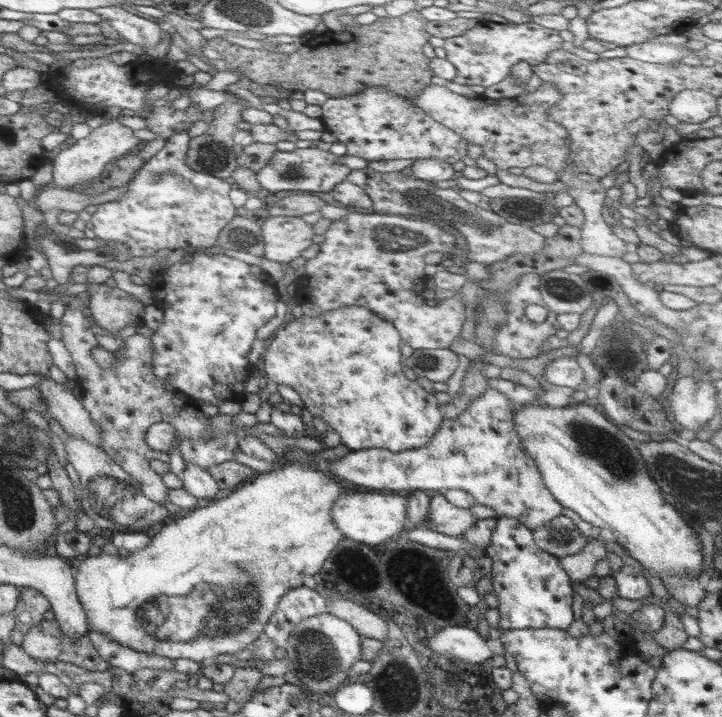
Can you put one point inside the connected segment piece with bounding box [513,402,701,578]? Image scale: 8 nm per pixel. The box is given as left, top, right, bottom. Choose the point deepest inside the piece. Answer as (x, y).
(588, 466)

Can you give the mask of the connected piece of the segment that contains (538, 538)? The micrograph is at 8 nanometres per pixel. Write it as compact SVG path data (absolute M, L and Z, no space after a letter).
M563 515L551 518L532 530L533 542L557 560L581 552L587 540L583 538L571 519Z

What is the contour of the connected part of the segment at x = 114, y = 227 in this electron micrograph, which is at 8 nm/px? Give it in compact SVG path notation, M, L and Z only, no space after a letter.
M182 131L165 140L165 146L155 156L151 156L146 164L129 180L123 196L96 206L95 212L88 221L93 226L92 231L95 238L126 244L131 257L151 256L154 251L163 248L170 250L186 246L203 248L215 244L219 232L239 211L233 207L229 197L227 197L227 192L230 189L227 182L221 178L209 176L209 174L192 172L185 165L185 154L190 142L186 133L187 131Z

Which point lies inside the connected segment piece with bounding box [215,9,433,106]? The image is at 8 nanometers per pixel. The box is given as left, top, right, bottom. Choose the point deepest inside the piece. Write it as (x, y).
(393, 60)

